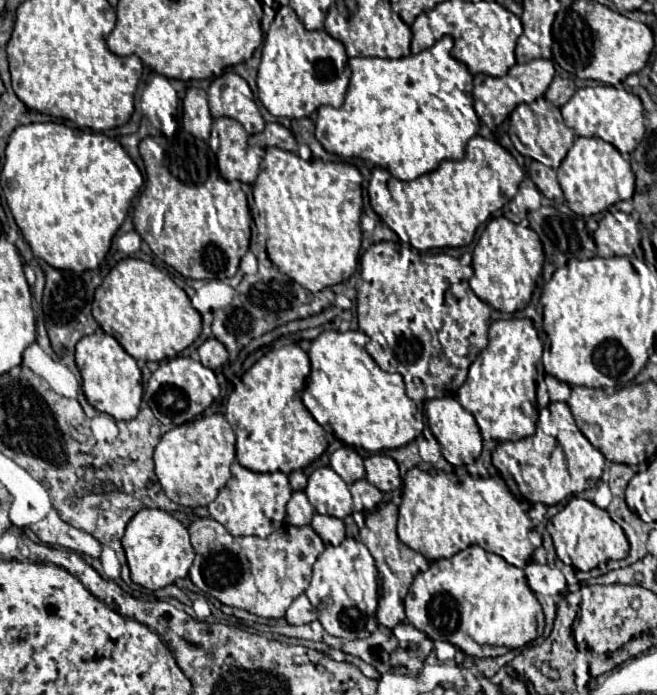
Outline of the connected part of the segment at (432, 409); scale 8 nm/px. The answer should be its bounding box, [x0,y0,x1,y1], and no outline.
[426,396,481,467]

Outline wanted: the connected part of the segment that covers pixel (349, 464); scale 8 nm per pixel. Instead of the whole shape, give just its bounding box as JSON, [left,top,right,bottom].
[331,446,365,484]

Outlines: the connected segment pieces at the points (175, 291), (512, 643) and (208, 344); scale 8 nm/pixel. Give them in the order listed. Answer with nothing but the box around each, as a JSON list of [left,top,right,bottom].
[[93,258,201,360],[405,546,543,656],[197,338,228,370]]

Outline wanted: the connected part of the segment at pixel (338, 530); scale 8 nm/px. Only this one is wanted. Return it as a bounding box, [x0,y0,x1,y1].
[311,514,345,546]

